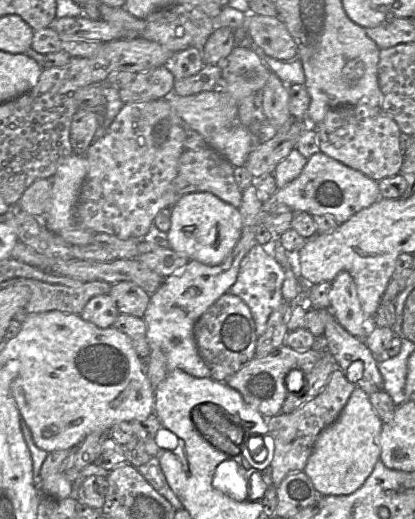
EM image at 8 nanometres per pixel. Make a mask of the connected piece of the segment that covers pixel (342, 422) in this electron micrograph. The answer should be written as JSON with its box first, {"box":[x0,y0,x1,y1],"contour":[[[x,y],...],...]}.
{"box":[304,387,382,496],"contour":[[[355,387],[337,420],[318,435],[304,469],[321,496],[347,495],[362,486],[380,458],[382,425],[369,395]]]}

